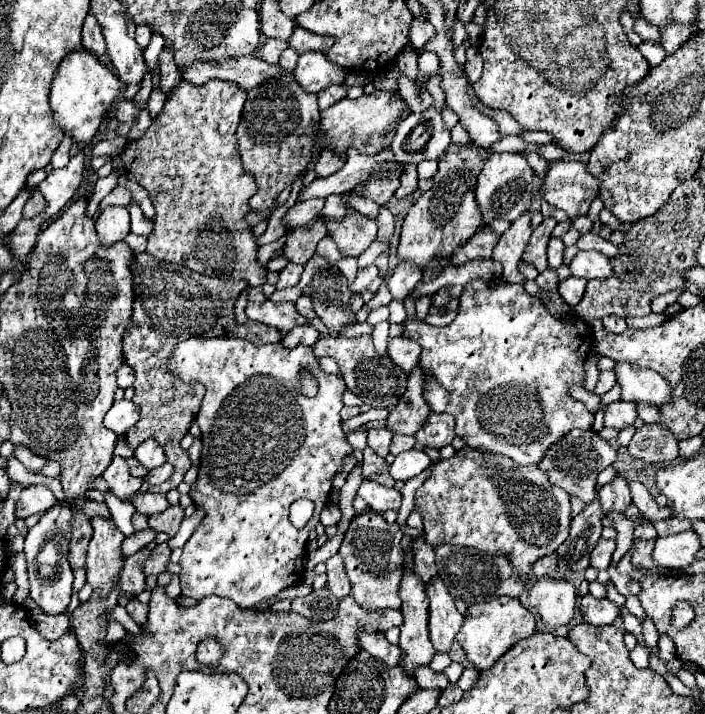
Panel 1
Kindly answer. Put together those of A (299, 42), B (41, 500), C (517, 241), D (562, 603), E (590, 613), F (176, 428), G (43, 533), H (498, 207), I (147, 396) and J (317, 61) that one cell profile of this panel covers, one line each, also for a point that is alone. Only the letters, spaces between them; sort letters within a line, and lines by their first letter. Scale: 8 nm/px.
A
B
C
D
E
F I
G
H
J

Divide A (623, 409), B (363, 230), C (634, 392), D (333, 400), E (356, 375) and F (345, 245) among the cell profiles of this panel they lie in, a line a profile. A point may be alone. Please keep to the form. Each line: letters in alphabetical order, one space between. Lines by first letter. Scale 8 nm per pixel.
A
B F
C
D
E

